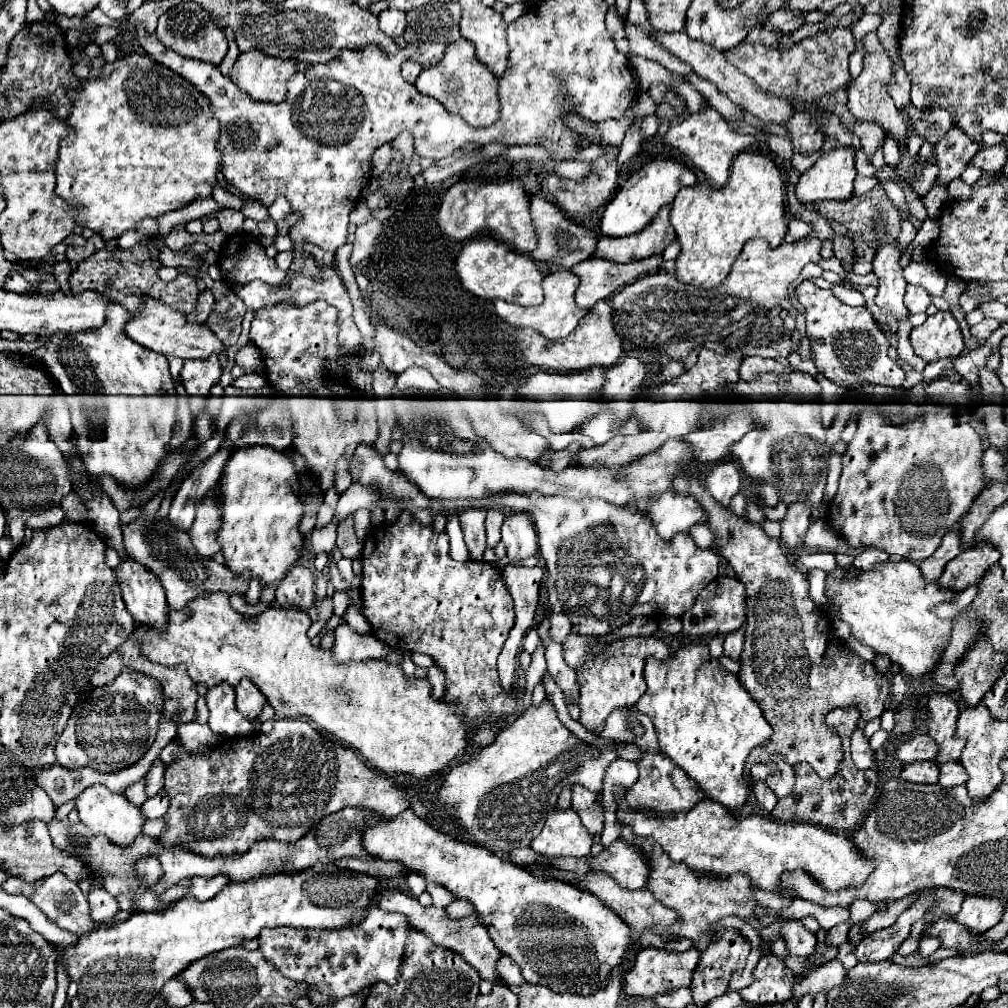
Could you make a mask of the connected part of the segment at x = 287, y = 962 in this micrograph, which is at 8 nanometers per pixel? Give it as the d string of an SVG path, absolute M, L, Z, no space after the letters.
M372 905L360 925L344 929L298 929L281 926L262 931L258 937L260 951L274 967L296 983L310 983L310 1001L326 1005L330 999L354 995L362 987L378 981L396 983L402 963L404 939L408 939L408 919Z

